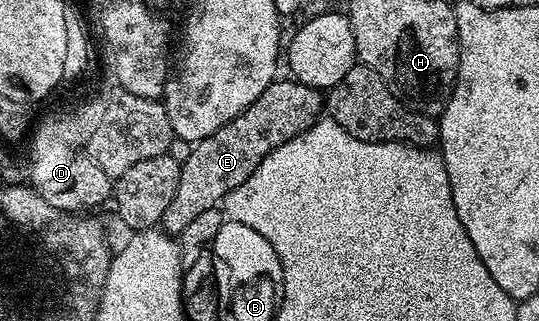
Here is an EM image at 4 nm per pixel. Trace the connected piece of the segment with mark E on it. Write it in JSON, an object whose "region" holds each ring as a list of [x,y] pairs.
{"region":[[[295,78],[287,79],[273,80],[272,85],[262,90],[262,94],[258,94],[256,101],[245,112],[238,114],[238,118],[226,122],[222,130],[214,130],[214,134],[191,145],[192,153],[183,157],[180,165],[178,190],[162,221],[163,231],[167,235],[176,238],[183,234],[186,226],[190,226],[198,214],[217,207],[228,193],[242,186],[242,182],[246,182],[246,178],[258,170],[262,158],[321,119],[326,108],[321,89],[301,84]]]}

